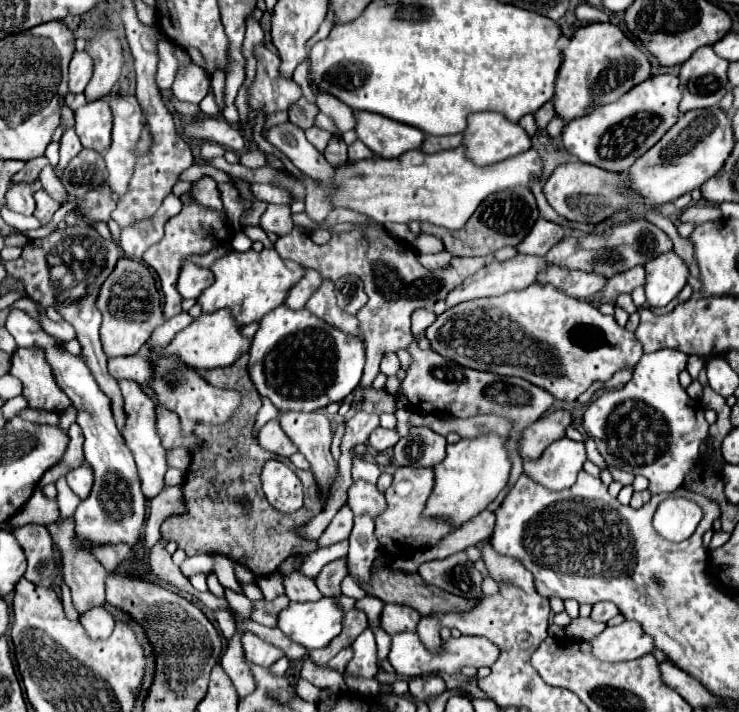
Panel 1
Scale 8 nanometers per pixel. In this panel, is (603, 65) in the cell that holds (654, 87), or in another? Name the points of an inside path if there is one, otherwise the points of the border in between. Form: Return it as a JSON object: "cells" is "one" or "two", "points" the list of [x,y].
{"cells":"two","points":[[582,116],[592,112],[595,108],[615,102],[623,94],[630,92],[631,88],[634,88],[637,84],[642,84],[652,75]]}

